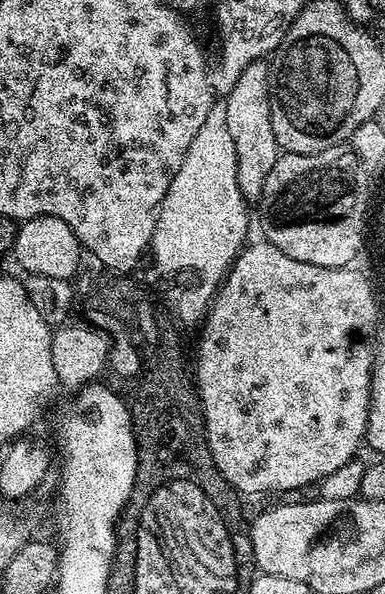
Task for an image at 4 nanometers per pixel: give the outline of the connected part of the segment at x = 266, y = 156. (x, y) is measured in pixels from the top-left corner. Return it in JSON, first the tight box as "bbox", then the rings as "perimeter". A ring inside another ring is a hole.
{"bbox":[223,59,279,202],"perimeter":[[[258,59],[243,67],[243,75],[228,86],[229,94],[223,97],[227,115],[227,132],[231,134],[231,143],[235,143],[237,160],[237,182],[239,191],[246,202],[260,202],[263,195],[263,183],[275,167],[279,150],[275,139],[275,130],[271,127],[271,99],[269,98],[269,61]]]}

